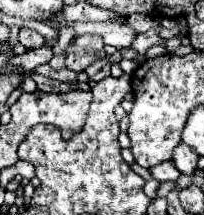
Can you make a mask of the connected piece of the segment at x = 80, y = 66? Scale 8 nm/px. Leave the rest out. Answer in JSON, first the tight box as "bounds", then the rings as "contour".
{"bounds":[66,34,106,72],"contour":[[[84,34],[84,36],[74,38],[70,46],[66,48],[66,68],[74,72],[82,72],[104,56],[106,52],[104,52],[102,38],[94,34]]]}

